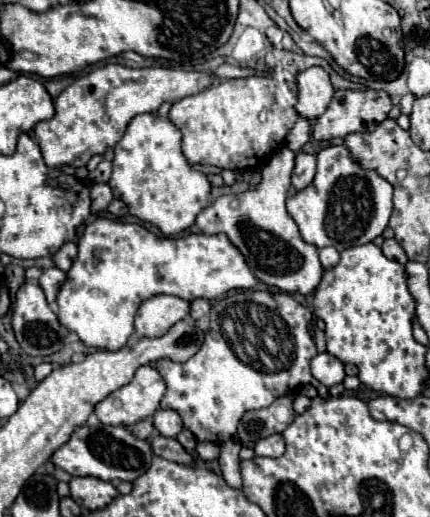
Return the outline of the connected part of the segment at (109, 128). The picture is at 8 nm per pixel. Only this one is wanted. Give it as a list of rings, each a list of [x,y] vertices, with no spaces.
[[[124,65],[98,67],[66,87],[54,101],[56,115],[34,127],[34,137],[42,149],[44,163],[56,169],[64,165],[84,167],[92,155],[102,155],[122,139],[132,117],[140,113],[156,113],[162,103],[176,103],[188,95],[196,95],[214,81],[216,79],[208,73],[184,69],[130,69]]]

